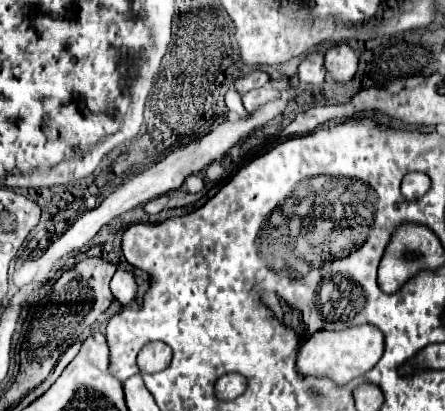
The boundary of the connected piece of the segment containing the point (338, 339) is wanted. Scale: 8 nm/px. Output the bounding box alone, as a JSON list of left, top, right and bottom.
[298,325,384,385]

